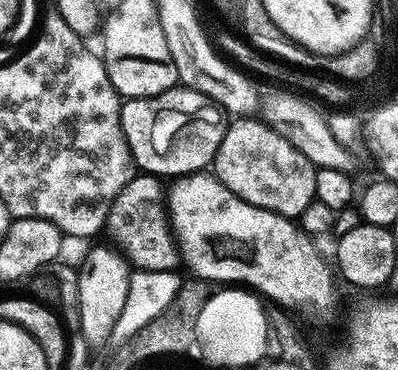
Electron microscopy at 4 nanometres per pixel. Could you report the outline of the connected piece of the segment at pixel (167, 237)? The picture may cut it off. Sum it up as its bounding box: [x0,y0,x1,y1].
[106,175,181,271]

